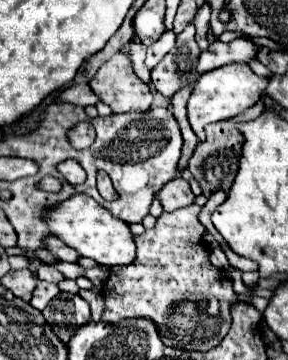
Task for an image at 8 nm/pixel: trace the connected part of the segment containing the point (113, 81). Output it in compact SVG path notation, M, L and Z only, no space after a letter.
M123 51L115 53L99 67L91 79L91 89L113 109L113 113L147 111L153 101L149 85L133 73L131 59Z

